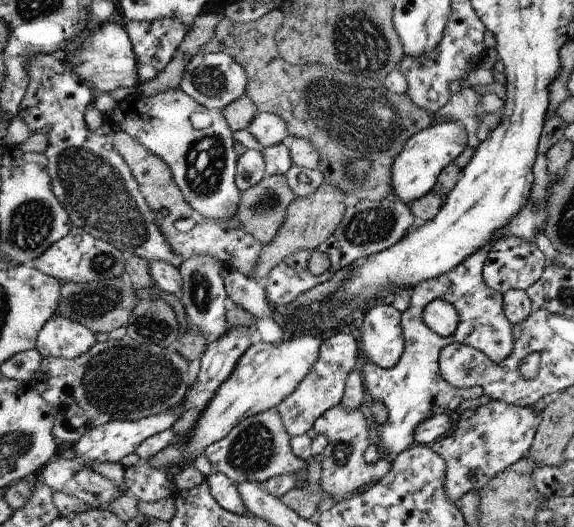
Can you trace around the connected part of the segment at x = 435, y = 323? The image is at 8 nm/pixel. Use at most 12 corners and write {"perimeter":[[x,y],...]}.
{"perimeter":[[436,298],[423,310],[425,325],[452,335],[460,321],[450,302]]}

